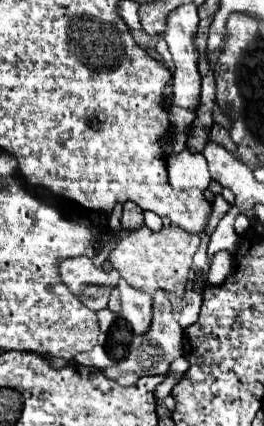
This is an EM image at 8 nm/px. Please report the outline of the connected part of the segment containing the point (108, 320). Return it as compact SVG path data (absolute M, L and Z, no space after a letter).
M103 308L103 310L97 312L97 316L99 316L99 326L101 326L101 330L107 334L117 319L115 312L111 312L109 308Z

